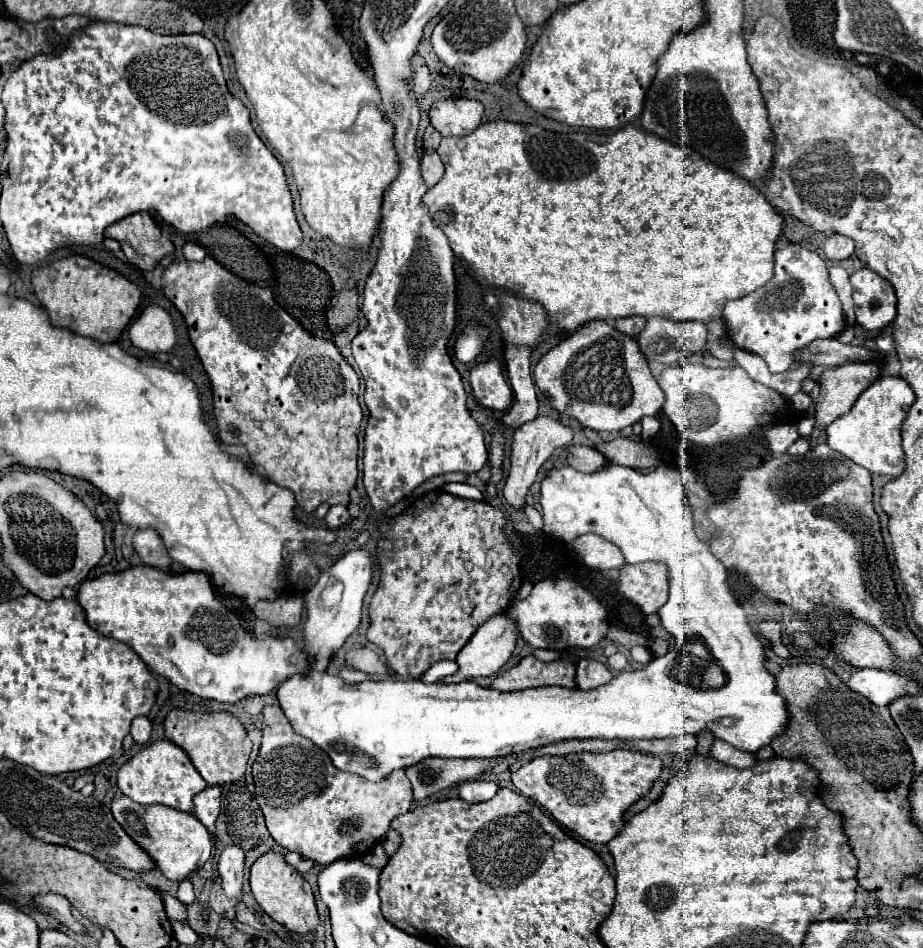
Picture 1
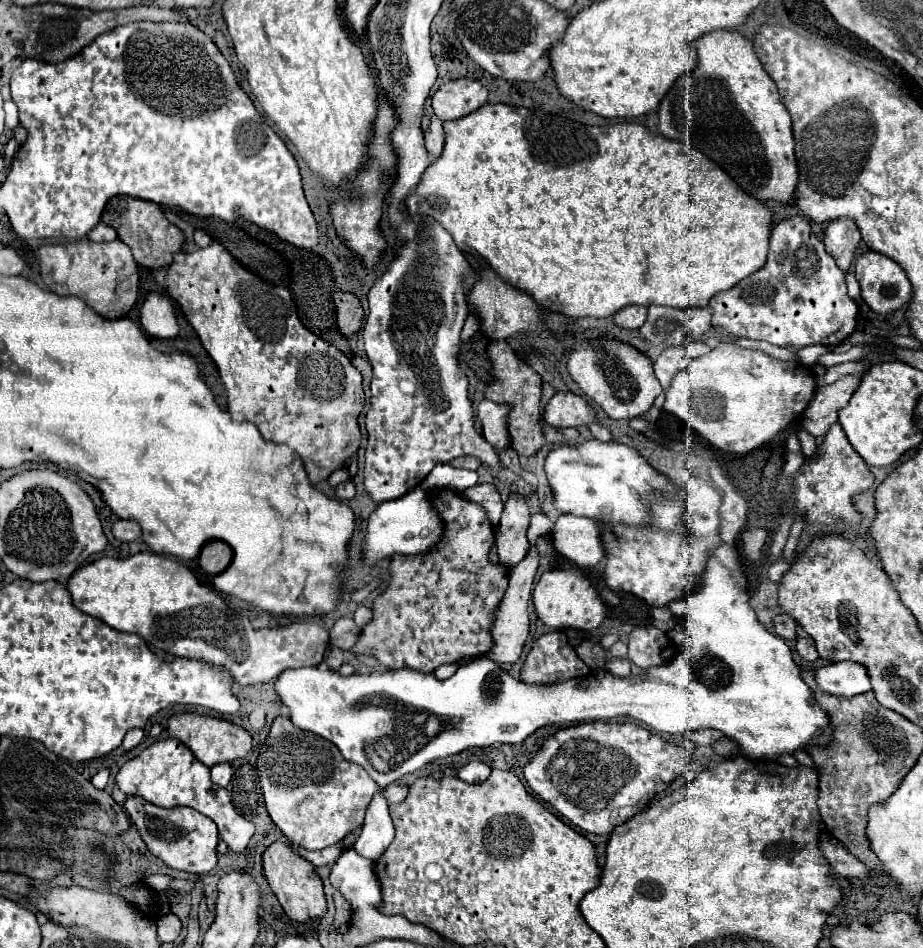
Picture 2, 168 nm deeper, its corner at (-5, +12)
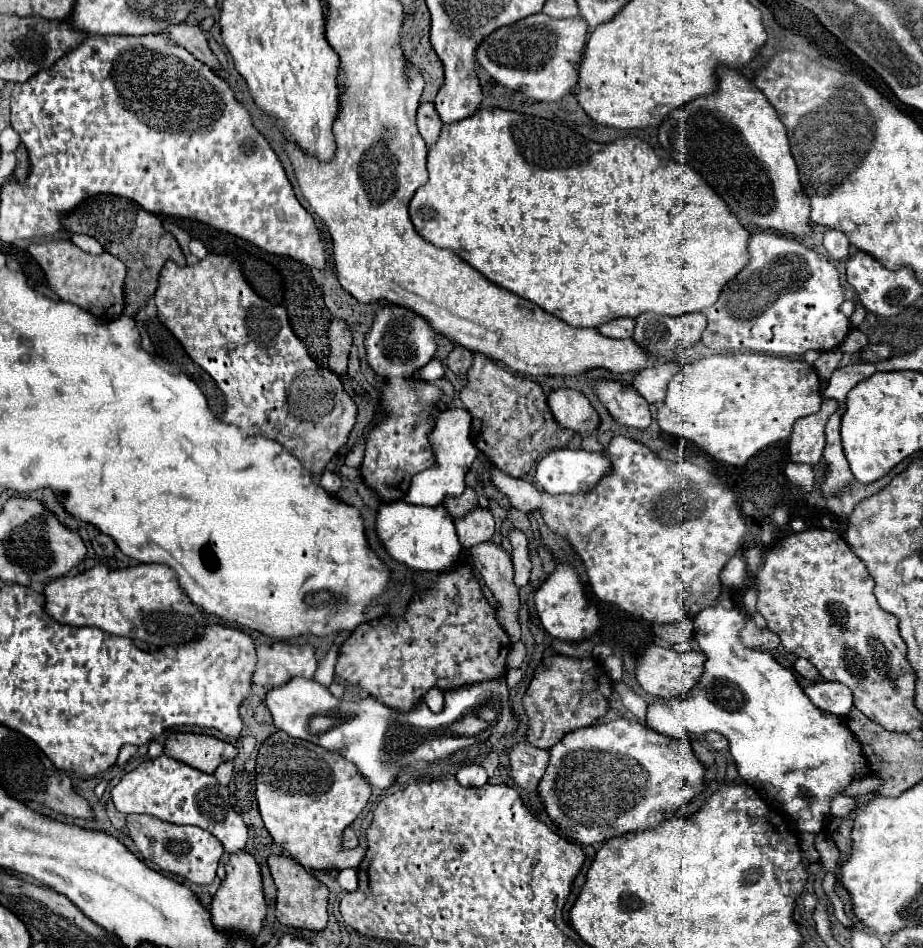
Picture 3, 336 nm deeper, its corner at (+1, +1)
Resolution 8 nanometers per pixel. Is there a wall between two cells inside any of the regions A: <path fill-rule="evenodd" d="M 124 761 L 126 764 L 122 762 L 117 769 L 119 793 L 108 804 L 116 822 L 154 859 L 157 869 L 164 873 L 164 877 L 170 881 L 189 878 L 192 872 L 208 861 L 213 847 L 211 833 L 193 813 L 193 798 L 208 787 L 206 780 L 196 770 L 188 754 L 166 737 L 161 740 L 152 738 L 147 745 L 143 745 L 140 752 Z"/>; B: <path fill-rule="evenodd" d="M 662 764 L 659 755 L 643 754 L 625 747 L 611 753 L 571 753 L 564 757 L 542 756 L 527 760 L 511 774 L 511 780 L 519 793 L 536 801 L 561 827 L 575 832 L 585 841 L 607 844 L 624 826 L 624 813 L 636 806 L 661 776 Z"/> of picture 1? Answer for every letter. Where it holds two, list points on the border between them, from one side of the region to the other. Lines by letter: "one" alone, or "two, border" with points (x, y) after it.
A: two, border (119, 793), (124, 793), (143, 805), (163, 804), (192, 813)
B: one

